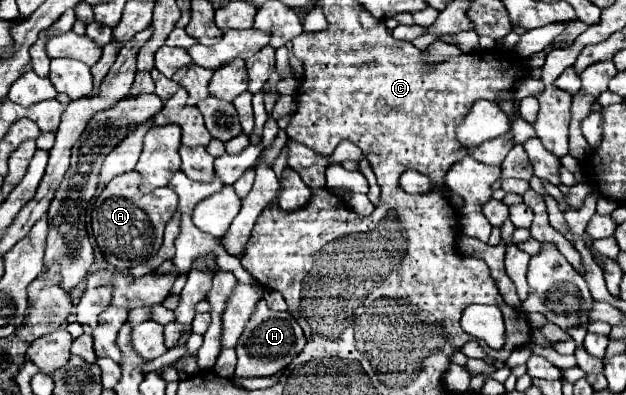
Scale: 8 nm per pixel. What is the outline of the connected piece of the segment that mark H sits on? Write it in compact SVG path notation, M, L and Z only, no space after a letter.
M261 300L235 348L239 358L235 376L275 376L303 350L303 346L305 336L297 320L289 312L269 310L265 300Z

